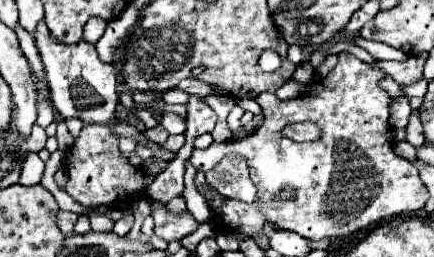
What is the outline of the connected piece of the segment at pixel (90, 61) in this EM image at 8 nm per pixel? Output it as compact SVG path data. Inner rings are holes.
M42 19L36 25L36 47L38 47L38 53L40 53L42 63L44 63L52 105L56 107L58 113L62 113L62 117L78 117L86 123L108 123L108 121L112 121L112 131L118 137L128 135L128 137L134 137L136 141L146 141L148 147L154 151L154 157L160 157L164 161L174 159L174 155L166 153L162 149L162 145L148 141L144 137L144 133L140 133L136 127L132 127L126 121L116 119L116 105L118 105L118 99L116 99L118 77L116 75L118 75L118 71L114 65L106 65L100 61L92 43L88 43L84 39L74 43L74 45L56 43L50 37L50 29L48 29L46 21Z

